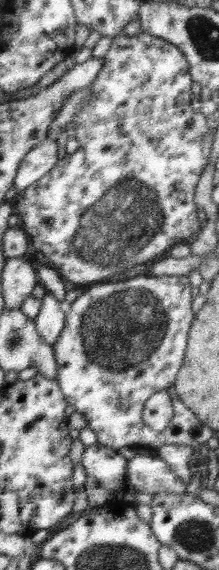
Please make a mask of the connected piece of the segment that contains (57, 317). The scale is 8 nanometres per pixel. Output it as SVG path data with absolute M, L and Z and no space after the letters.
M52 292L46 293L41 303L40 312L34 318L35 330L39 338L51 346L64 329L66 307L63 307Z

